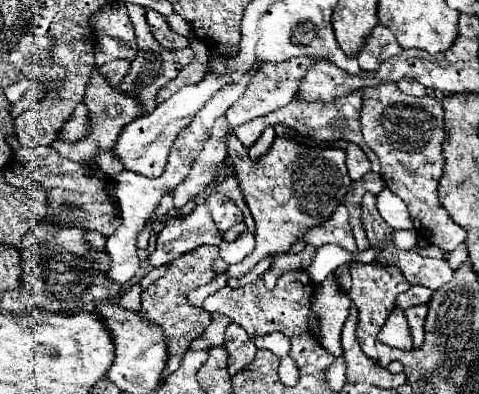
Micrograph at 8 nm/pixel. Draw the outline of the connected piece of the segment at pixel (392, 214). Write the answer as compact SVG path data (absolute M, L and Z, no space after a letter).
M384 187L382 193L378 193L378 211L390 227L412 229L412 219L404 201L396 193L392 193L390 187Z

